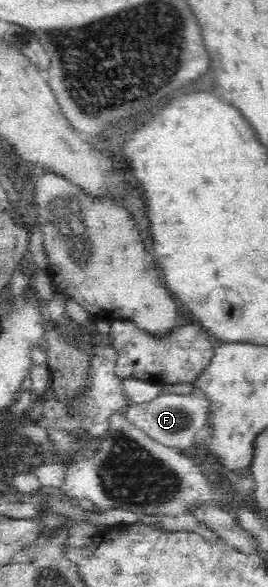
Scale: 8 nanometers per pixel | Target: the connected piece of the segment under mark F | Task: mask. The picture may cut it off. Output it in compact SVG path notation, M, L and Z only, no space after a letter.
M167 393L160 395L153 402L131 404L126 409L127 420L142 429L144 433L157 443L180 450L187 450L196 443L196 436L203 427L211 425L209 421L209 399L195 397L193 394L175 395Z

